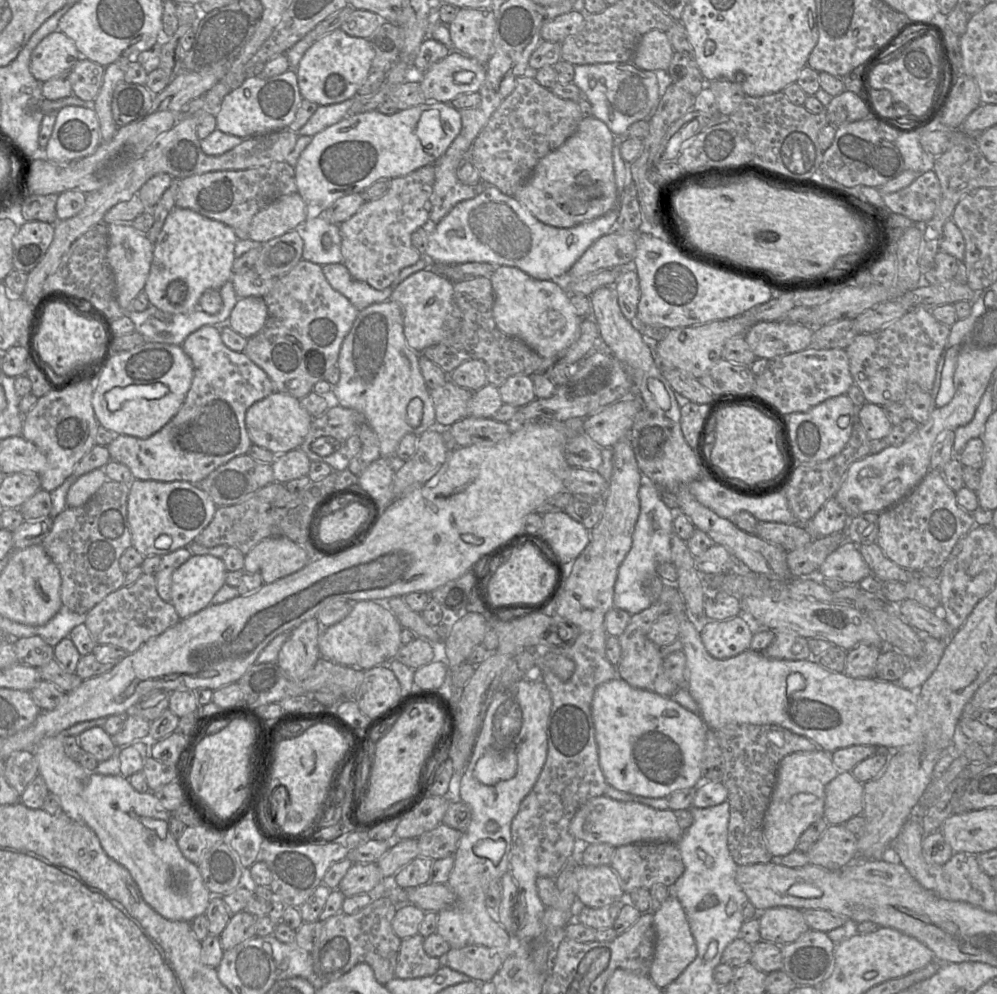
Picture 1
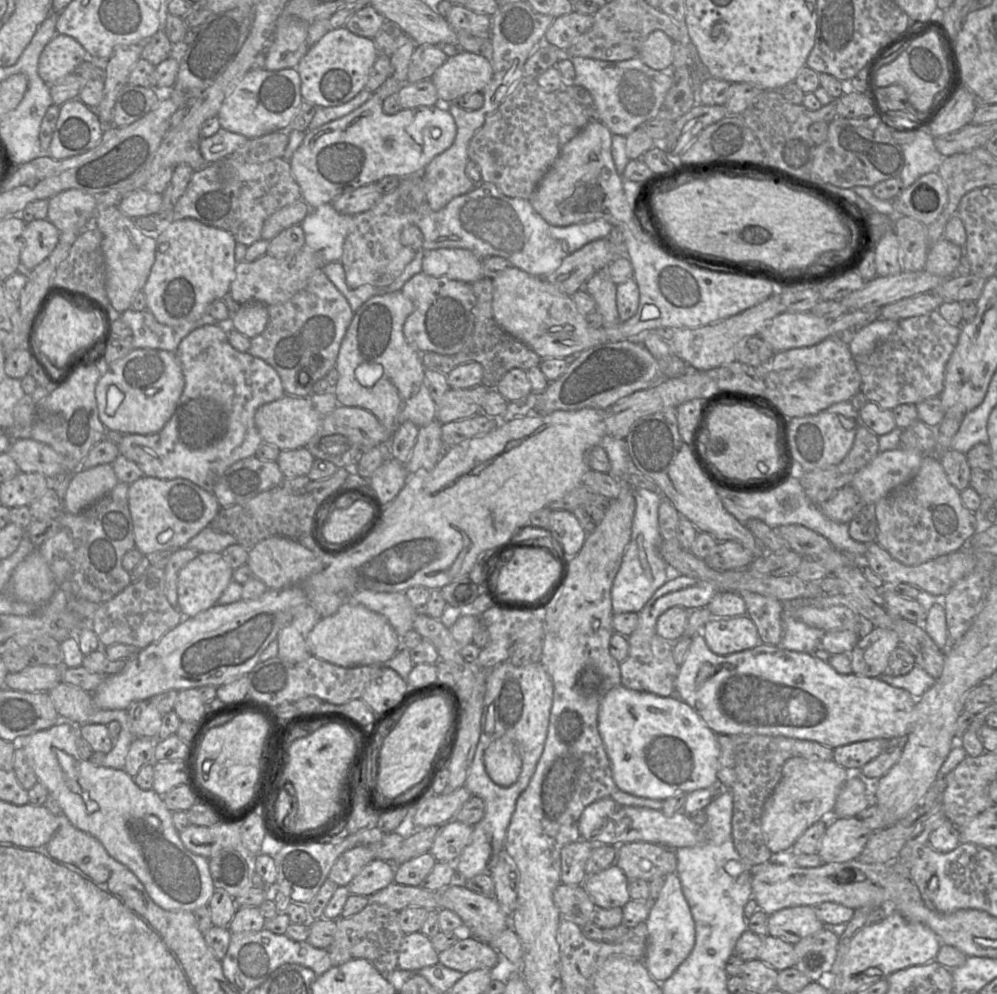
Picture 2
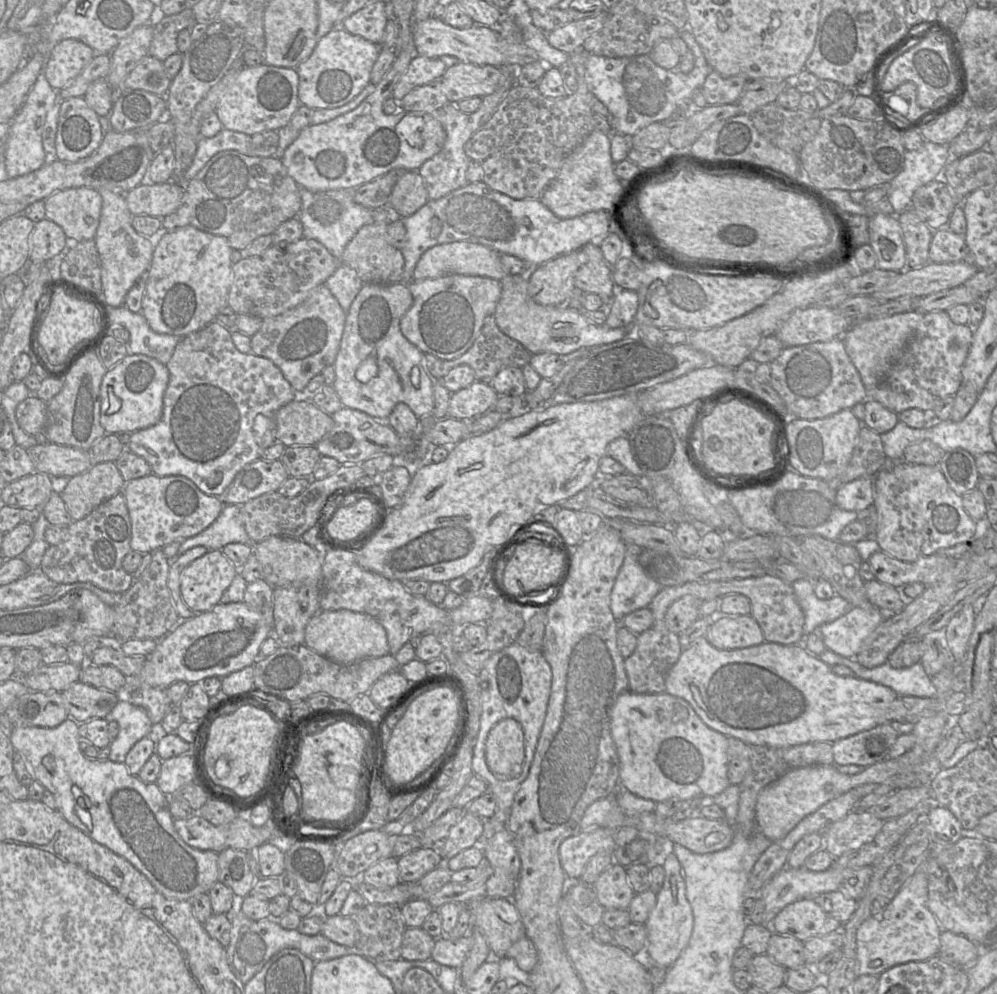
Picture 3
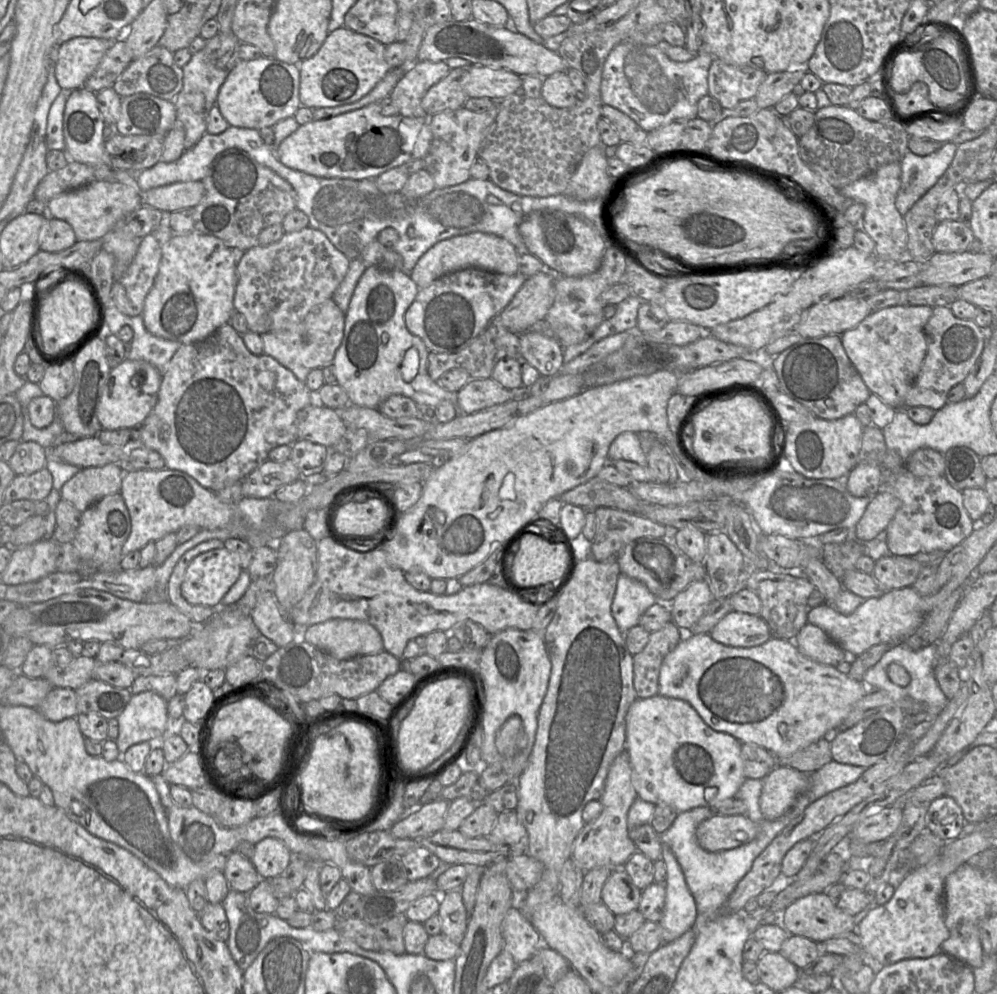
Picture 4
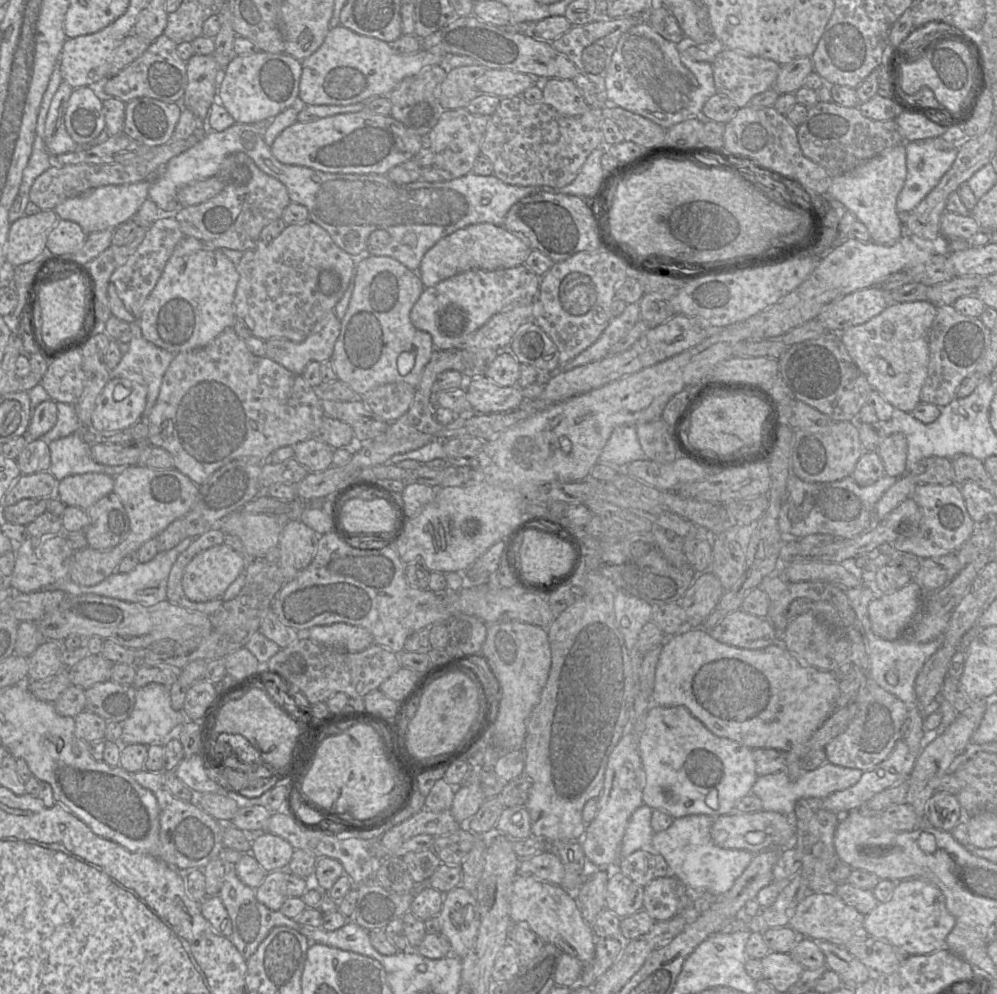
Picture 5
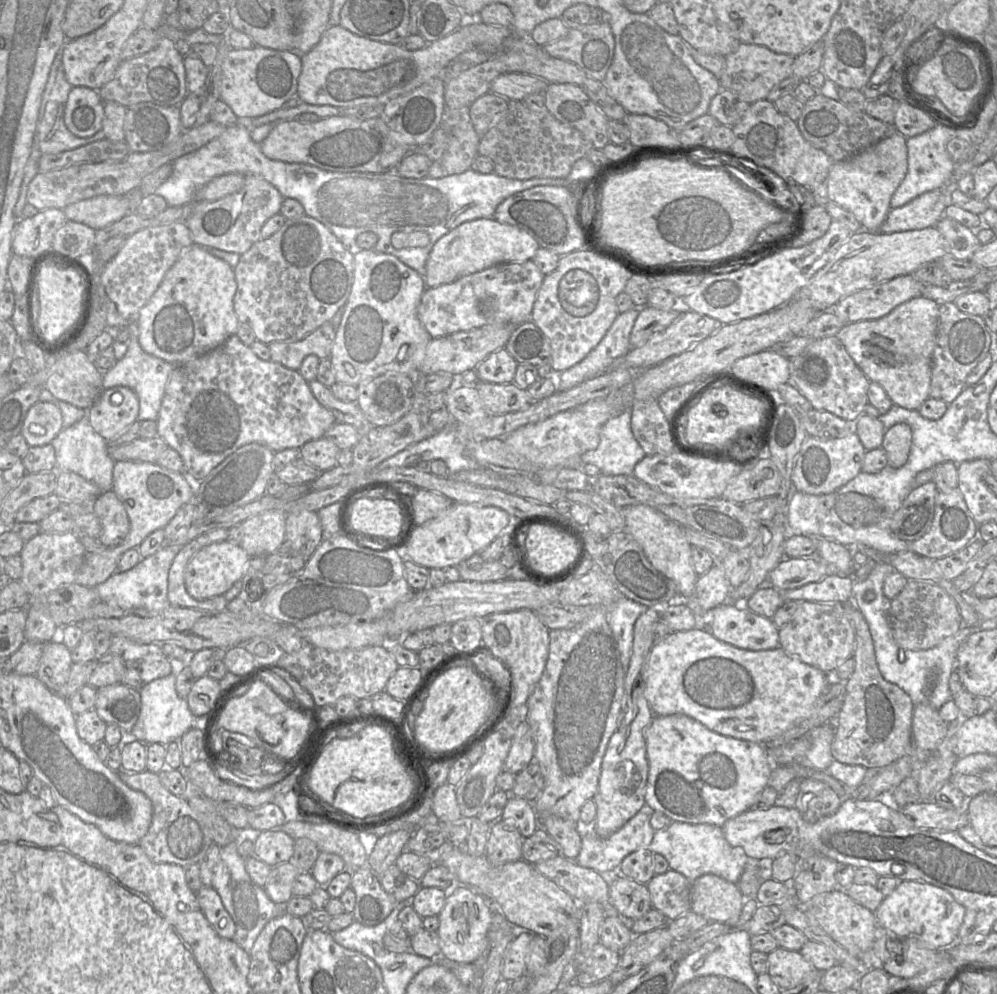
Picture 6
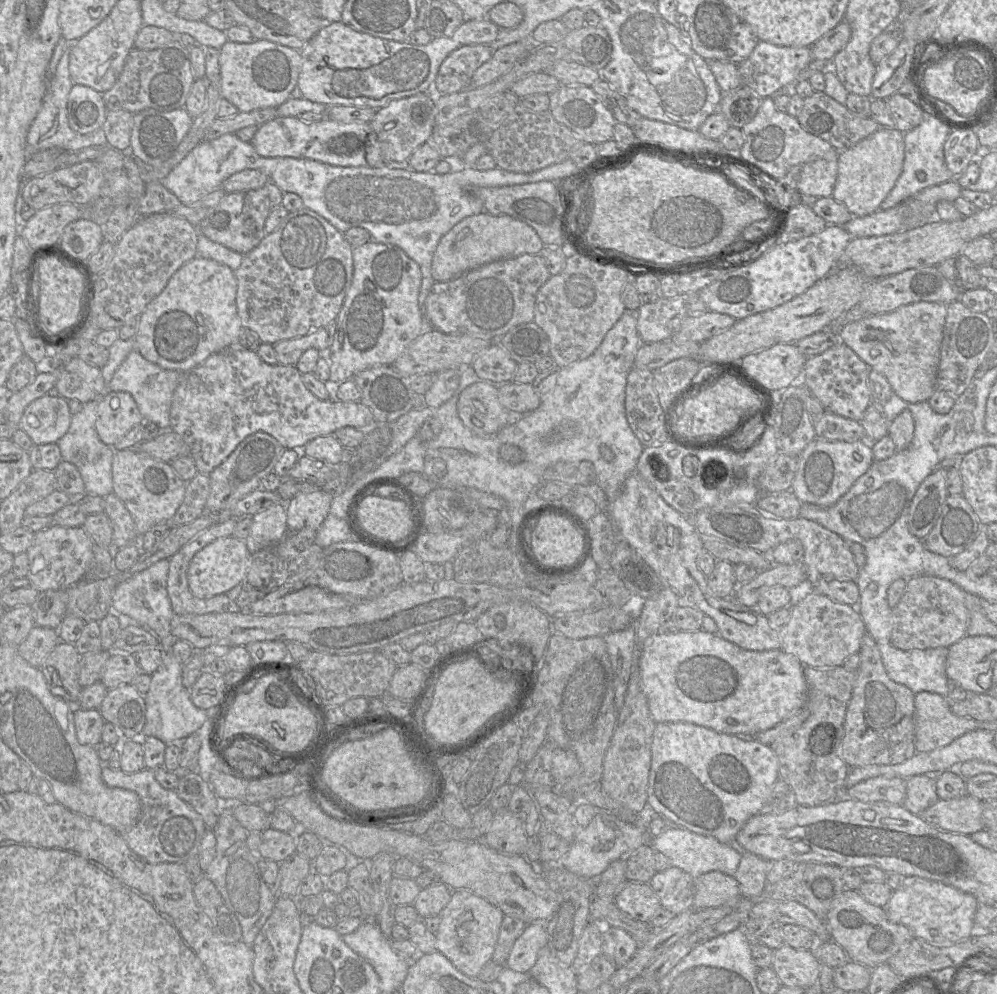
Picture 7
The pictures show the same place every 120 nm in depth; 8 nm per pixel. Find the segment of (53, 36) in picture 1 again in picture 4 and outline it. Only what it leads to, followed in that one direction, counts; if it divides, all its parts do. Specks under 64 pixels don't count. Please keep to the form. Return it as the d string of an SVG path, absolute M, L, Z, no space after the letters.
M76 37L62 43L58 47L55 67L55 77L62 91L84 87L112 42L95 37Z

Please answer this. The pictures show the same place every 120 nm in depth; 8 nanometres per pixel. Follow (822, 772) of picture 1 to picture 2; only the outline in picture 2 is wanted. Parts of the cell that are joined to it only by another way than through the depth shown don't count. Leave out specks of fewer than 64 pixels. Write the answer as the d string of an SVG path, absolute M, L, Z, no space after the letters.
M792 757L786 760L782 768L782 777L772 793L766 799L761 818L764 842L774 855L774 861L788 861L792 846L799 836L811 825L826 820L833 812L836 798L850 771L833 760L808 760L804 757Z

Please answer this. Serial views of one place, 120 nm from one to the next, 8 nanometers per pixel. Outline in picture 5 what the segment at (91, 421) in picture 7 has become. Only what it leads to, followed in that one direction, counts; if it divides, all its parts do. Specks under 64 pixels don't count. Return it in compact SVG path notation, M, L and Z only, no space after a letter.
M76 433L53 440L48 446L51 457L49 471L58 482L67 476L88 472L105 473L115 477L117 470L121 469L93 460L90 455L91 445Z

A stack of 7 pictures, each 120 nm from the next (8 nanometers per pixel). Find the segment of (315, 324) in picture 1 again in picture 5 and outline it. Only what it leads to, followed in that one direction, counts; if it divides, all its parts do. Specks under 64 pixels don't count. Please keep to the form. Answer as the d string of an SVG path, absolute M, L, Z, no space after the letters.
M330 311L316 323L303 342L293 342L286 338L267 340L266 356L289 371L303 375L310 362L322 363L331 359L340 332L341 320L334 311Z

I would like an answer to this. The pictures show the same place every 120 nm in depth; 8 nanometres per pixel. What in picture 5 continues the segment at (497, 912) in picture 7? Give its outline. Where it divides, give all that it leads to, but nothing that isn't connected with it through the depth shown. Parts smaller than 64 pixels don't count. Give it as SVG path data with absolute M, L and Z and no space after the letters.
M462 885L443 893L443 904L438 916L440 933L449 941L451 954L463 958L474 946L480 927L475 893Z

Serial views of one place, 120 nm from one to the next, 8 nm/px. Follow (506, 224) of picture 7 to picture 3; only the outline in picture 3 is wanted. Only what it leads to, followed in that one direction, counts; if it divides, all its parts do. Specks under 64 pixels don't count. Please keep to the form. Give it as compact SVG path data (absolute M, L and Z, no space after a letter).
M455 241L438 244L428 249L421 256L414 270L413 281L438 278L451 274L482 276L501 281L507 274L503 269L500 257L500 253L479 243Z

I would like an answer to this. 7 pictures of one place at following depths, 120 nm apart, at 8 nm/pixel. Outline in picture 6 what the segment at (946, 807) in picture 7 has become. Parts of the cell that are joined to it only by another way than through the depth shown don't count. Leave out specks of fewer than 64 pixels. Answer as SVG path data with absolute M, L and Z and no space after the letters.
M922 800L898 809L918 828L957 832L969 825L966 806L965 810L956 811L940 807L932 800Z

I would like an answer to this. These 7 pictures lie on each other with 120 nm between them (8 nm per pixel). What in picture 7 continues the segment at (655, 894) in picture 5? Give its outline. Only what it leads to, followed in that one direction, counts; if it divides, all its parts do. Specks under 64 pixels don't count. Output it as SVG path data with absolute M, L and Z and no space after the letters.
M670 866L663 872L656 872L649 885L662 907L672 913L677 915L693 908L695 879L680 868Z

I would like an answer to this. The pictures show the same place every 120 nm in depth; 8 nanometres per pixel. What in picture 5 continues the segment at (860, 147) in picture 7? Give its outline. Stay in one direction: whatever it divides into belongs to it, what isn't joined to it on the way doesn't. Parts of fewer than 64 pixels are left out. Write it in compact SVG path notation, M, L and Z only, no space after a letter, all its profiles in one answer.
M902 143L885 149L843 175L832 177L828 192L867 227L871 241L891 246L904 234L903 216L898 213L896 202L906 177L906 146Z

